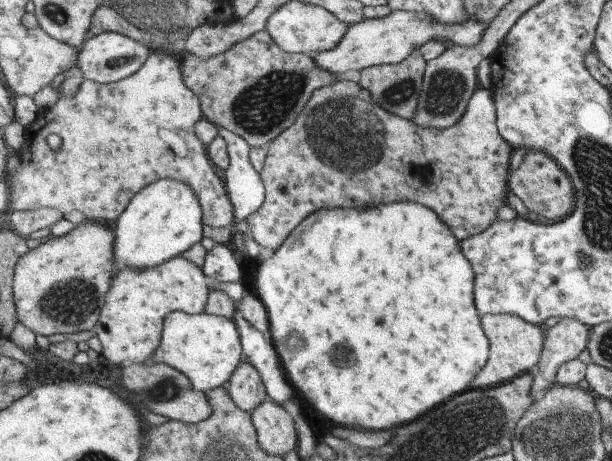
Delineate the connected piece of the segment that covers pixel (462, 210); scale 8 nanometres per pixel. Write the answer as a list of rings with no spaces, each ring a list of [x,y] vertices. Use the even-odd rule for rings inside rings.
[[[337,81],[315,91],[310,102],[303,110],[303,116],[299,116],[297,124],[291,130],[282,132],[268,146],[265,168],[261,170],[264,186],[267,188],[266,199],[263,206],[247,220],[247,237],[253,238],[261,246],[276,251],[290,238],[303,219],[321,208],[365,208],[399,200],[413,200],[433,208],[462,241],[486,231],[499,219],[499,211],[507,205],[513,146],[499,132],[498,108],[492,90],[479,86],[471,97],[465,116],[455,126],[446,129],[423,128],[414,119],[390,113],[359,82]],[[315,152],[323,154],[331,162],[331,166],[339,170],[329,168]],[[419,168],[430,168],[437,184],[429,184],[429,180],[425,180],[423,186],[415,186],[413,182],[421,182],[415,180],[419,178]]]

